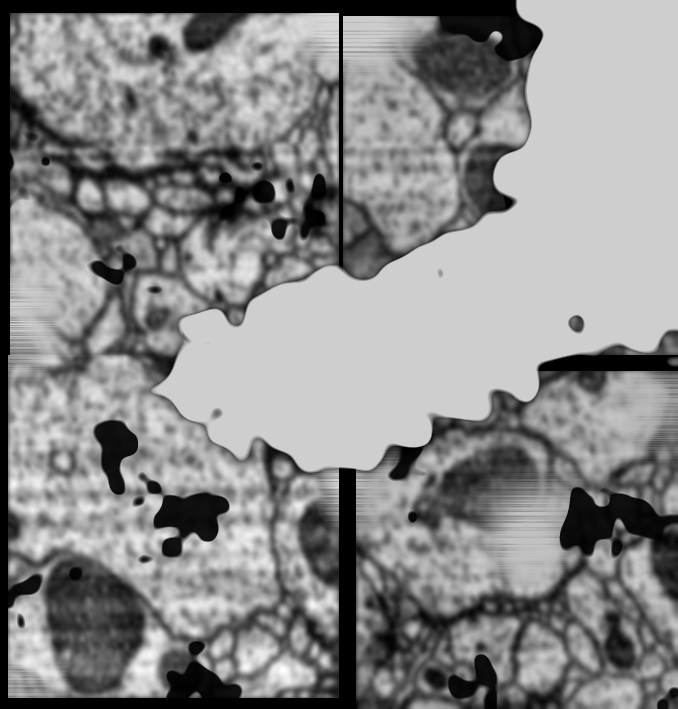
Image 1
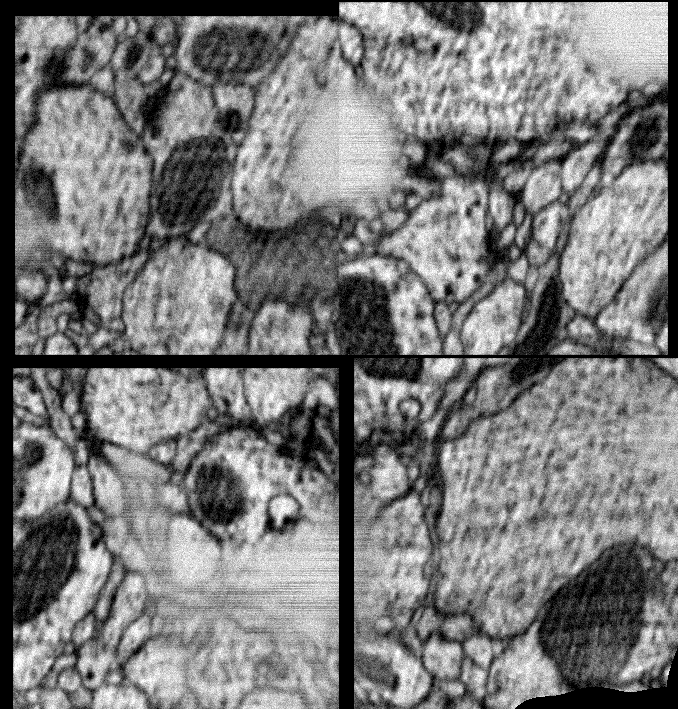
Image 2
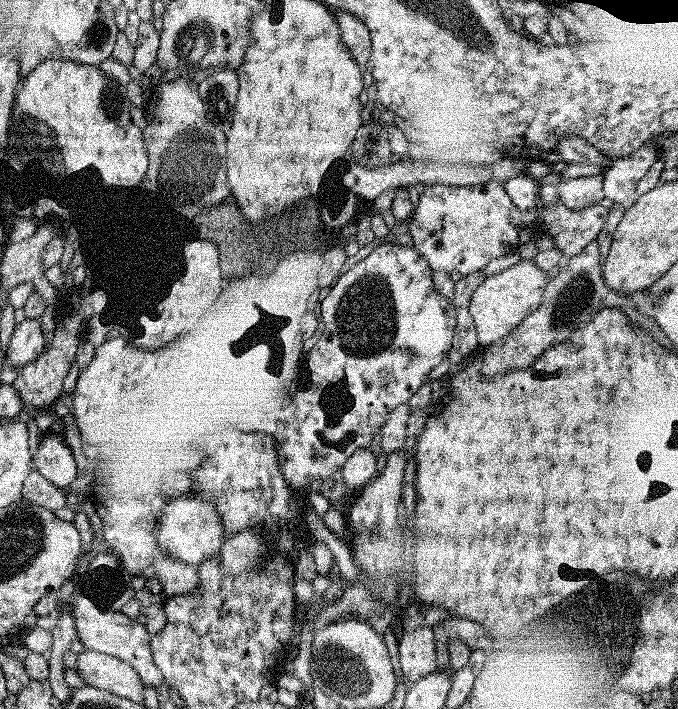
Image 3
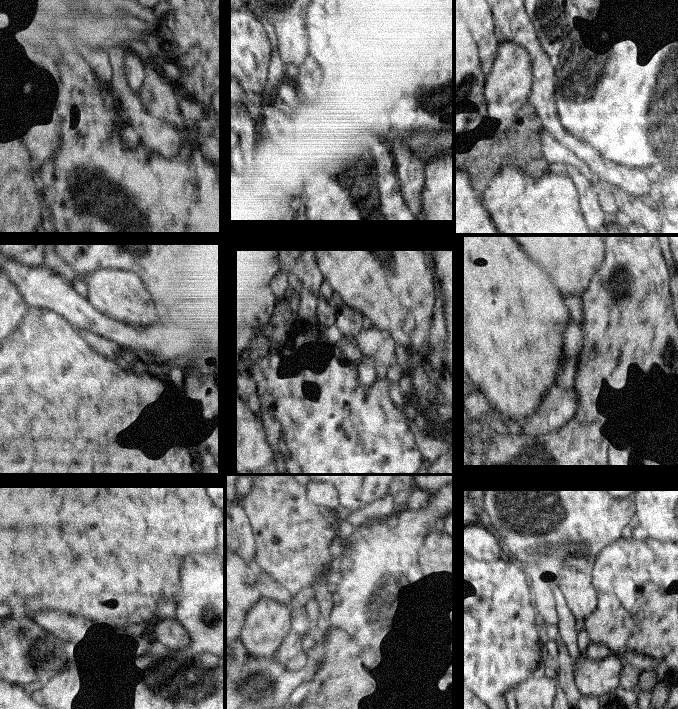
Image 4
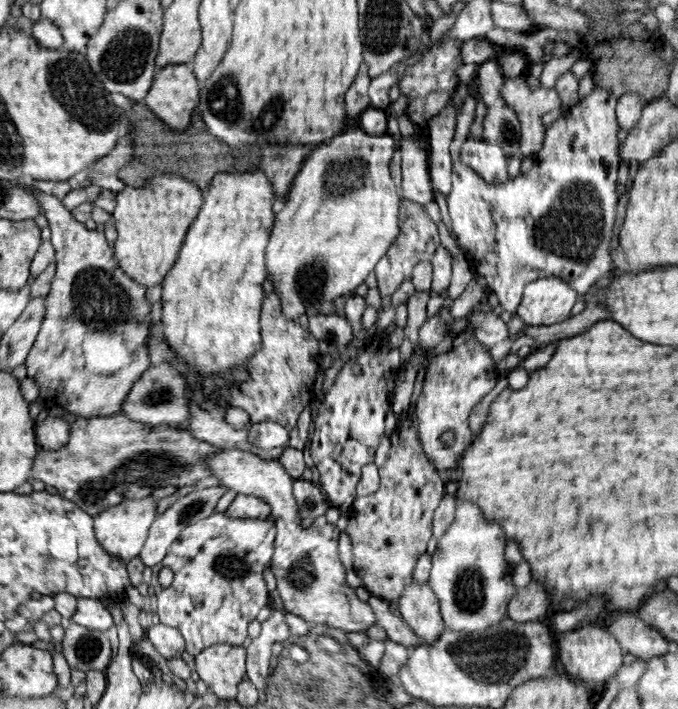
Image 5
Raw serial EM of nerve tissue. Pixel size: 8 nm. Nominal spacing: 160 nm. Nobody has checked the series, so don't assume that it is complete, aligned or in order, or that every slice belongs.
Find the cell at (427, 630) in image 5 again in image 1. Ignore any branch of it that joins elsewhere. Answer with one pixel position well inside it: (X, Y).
(256, 648)

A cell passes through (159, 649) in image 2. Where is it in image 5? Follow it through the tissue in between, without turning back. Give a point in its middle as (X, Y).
(91, 613)

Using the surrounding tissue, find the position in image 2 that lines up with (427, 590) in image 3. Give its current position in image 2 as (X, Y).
(448, 588)

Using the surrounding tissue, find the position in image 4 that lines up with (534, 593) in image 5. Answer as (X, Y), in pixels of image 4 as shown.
(144, 617)

